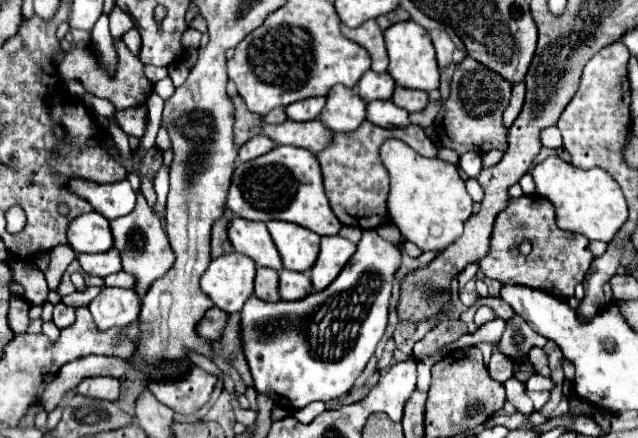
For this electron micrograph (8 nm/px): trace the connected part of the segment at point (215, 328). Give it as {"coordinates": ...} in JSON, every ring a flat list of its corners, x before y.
{"coordinates":[[211,308,207,312,207,316,201,320,197,332,203,336,203,338,209,338,209,340,217,340,223,336,223,330,227,326,227,314,221,310,221,308]]}

